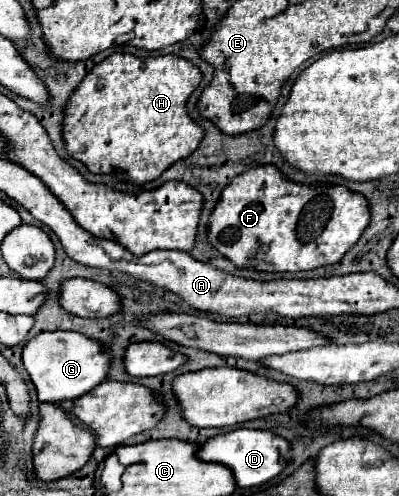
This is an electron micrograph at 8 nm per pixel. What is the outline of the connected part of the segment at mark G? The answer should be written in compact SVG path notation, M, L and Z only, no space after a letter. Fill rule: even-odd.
M75 331L39 333L23 345L21 359L29 379L37 389L39 403L61 403L67 399L77 399L103 383L109 371L109 351L101 347L101 343Z

